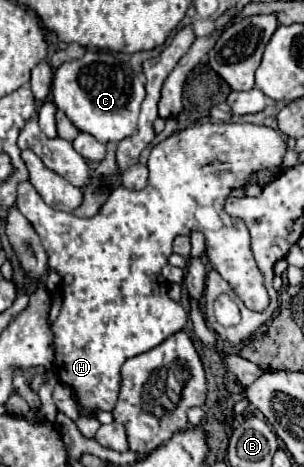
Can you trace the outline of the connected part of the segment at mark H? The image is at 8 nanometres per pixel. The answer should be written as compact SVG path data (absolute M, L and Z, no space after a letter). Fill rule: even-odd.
M213 108L211 112L211 118L219 120L219 122L225 122L225 124L201 124L197 126L197 122L185 128L185 130L179 130L175 132L169 140L157 144L153 150L151 150L151 156L149 156L149 186L141 192L135 192L135 190L127 190L125 186L119 186L113 190L113 194L109 196L109 200L105 202L105 206L91 218L77 218L69 212L61 212L61 210L55 210L51 206L47 206L43 202L43 198L37 194L37 190L29 184L29 182L23 182L19 188L17 188L17 208L21 210L21 214L33 224L35 232L39 232L39 238L43 242L43 248L49 256L49 266L53 270L57 270L61 274L61 280L63 280L63 306L61 306L61 314L59 318L53 322L53 332L55 332L55 366L53 366L53 372L57 376L57 380L61 384L67 384L75 398L77 398L77 404L81 406L81 412L85 416L95 416L99 410L113 410L115 408L115 402L117 402L117 394L119 394L119 386L121 386L121 366L127 358L133 358L137 354L143 354L155 346L159 346L163 340L167 340L169 336L177 334L179 330L183 330L187 326L187 312L183 308L179 308L177 302L173 302L169 296L167 296L167 282L163 280L161 276L161 268L167 264L167 258L171 256L171 242L177 234L191 234L193 230L201 230L205 234L205 240L207 240L207 256L209 256L209 262L211 266L217 266L217 272L229 282L229 286L233 288L233 292L243 300L243 304L255 312L263 312L267 306L269 306L269 294L267 294L267 288L263 284L263 274L261 270L257 268L257 262L253 258L253 252L251 252L251 240L249 240L249 232L247 232L247 226L239 220L239 218L231 218L223 204L225 204L225 198L229 196L229 190L231 188L245 188L249 182L253 182L255 174L261 170L261 168L279 168L281 162L283 162L283 156L285 156L285 150L287 150L287 144L285 140L279 136L277 130L269 128L269 126L259 126L259 124L233 124L229 122L231 120L231 114L219 110L219 108Z

